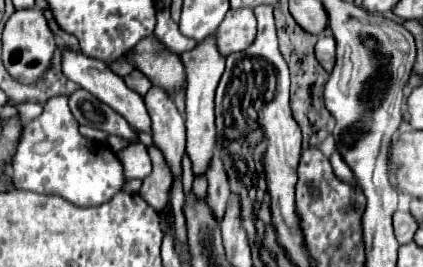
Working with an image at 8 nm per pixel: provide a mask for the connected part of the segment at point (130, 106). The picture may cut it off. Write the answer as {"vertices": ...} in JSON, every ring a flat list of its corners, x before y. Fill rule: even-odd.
{"vertices":[[60,46,62,48,62,72,68,80,76,82,78,86,82,86,84,90,88,90,90,94,94,94,100,102,108,104,112,110,116,110,118,114,122,114,128,124,134,126,134,130,144,130,144,132,150,132,150,118,148,118,148,110,144,106,144,98,140,94,136,94,134,90,130,90,124,80,112,72,112,68,96,58,88,58,84,56,82,52,78,50,70,50,66,46]]}

